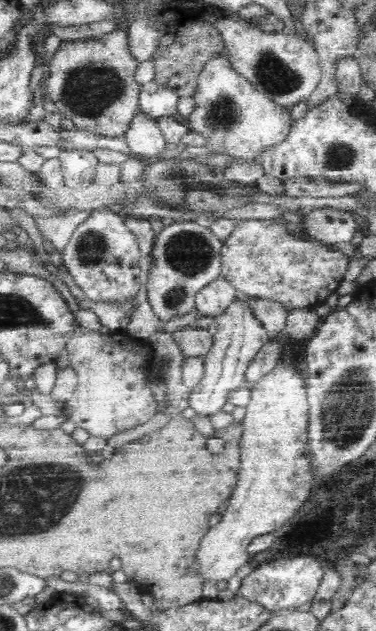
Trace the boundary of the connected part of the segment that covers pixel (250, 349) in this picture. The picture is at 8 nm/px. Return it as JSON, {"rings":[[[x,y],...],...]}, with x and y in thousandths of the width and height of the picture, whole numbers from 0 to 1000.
{"rings":[[[633,464],[630,471],[617,474],[601,493],[590,499],[537,499],[524,487],[489,499],[460,502],[452,509],[431,513],[439,525],[463,528],[479,520],[495,517],[551,521],[566,531],[566,548],[543,564],[543,594],[537,604],[521,613],[505,618],[500,626],[500,643],[521,651],[527,661],[553,661],[580,653],[590,653],[590,645],[604,637],[606,624],[649,609],[649,591],[665,582],[670,569],[681,559],[702,550],[702,544],[718,537],[710,521],[697,510],[678,501],[665,487],[668,469]]]}

